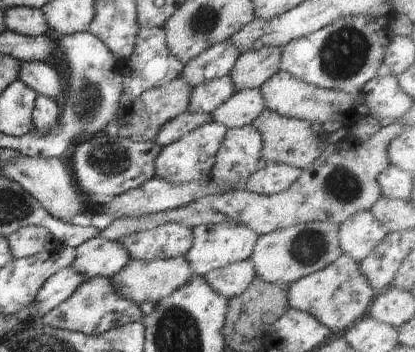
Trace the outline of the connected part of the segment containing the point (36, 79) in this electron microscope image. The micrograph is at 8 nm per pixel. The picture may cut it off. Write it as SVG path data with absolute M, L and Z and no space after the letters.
M21 62L19 80L37 95L56 99L62 91L60 76L47 62Z

